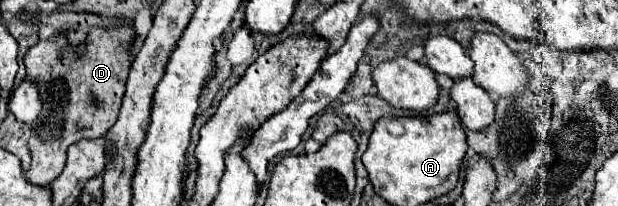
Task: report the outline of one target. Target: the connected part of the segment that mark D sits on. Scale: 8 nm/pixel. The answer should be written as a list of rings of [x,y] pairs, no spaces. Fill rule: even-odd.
[[[119,26],[111,30],[91,28],[87,36],[87,54],[83,58],[77,58],[73,54],[63,34],[51,36],[49,40],[39,42],[27,50],[27,80],[35,82],[43,104],[41,114],[31,124],[33,132],[29,138],[29,150],[33,160],[27,172],[27,180],[31,184],[47,188],[51,180],[61,174],[67,158],[67,148],[71,144],[79,140],[101,138],[115,124],[131,68],[129,46],[133,42],[133,36],[133,26]],[[93,96],[97,98],[97,106],[91,104]]]

